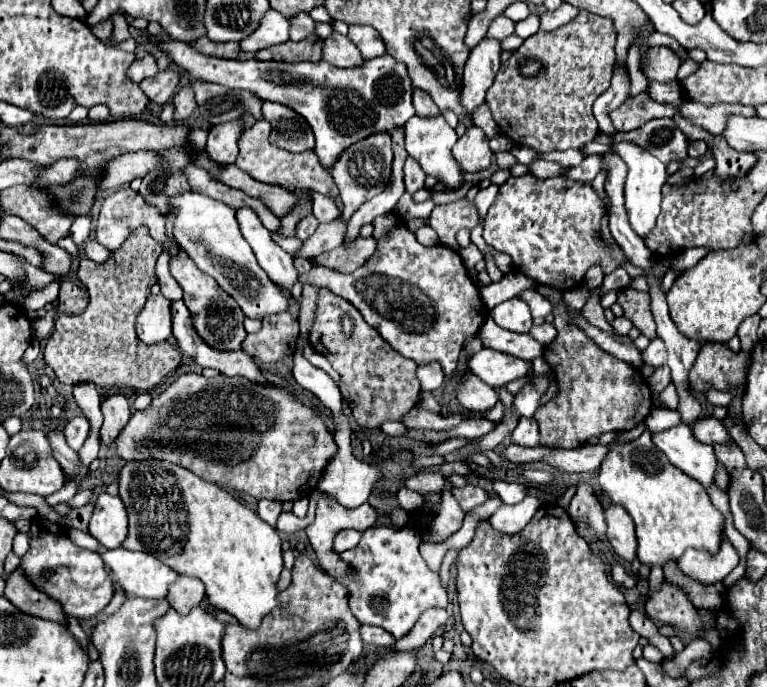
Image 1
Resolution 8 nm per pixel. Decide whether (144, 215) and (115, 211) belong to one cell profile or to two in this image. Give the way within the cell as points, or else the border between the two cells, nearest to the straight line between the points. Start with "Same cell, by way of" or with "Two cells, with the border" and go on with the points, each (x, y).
Same cell, by way of (129, 212)

